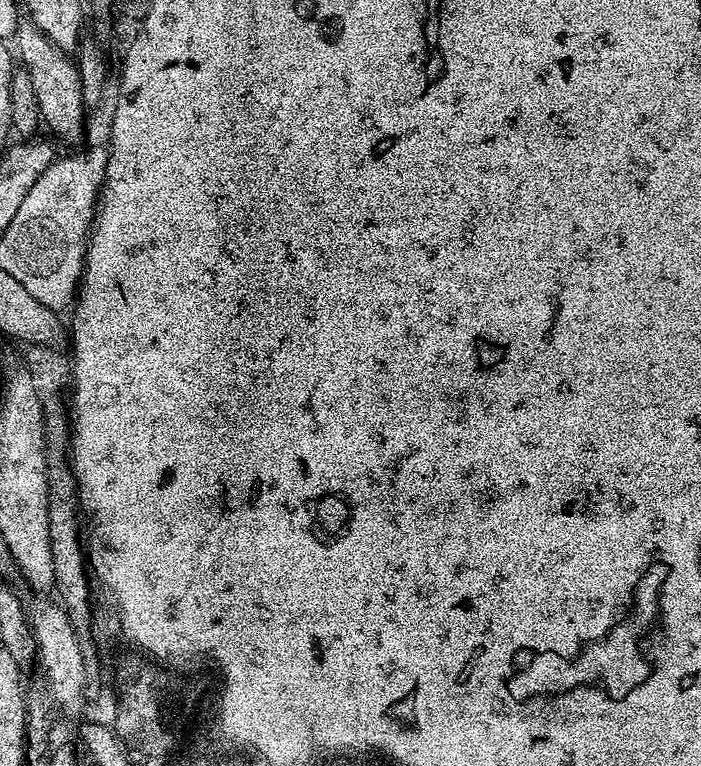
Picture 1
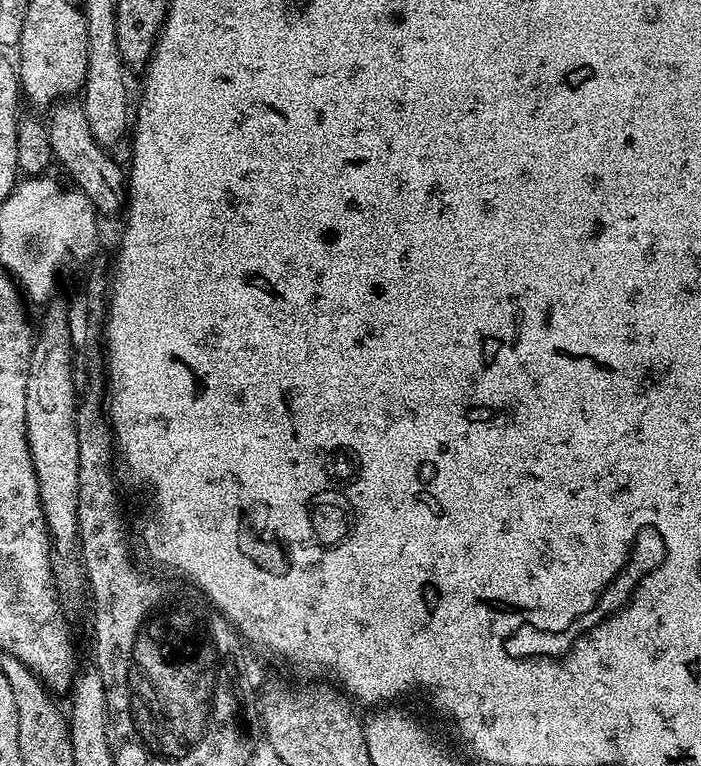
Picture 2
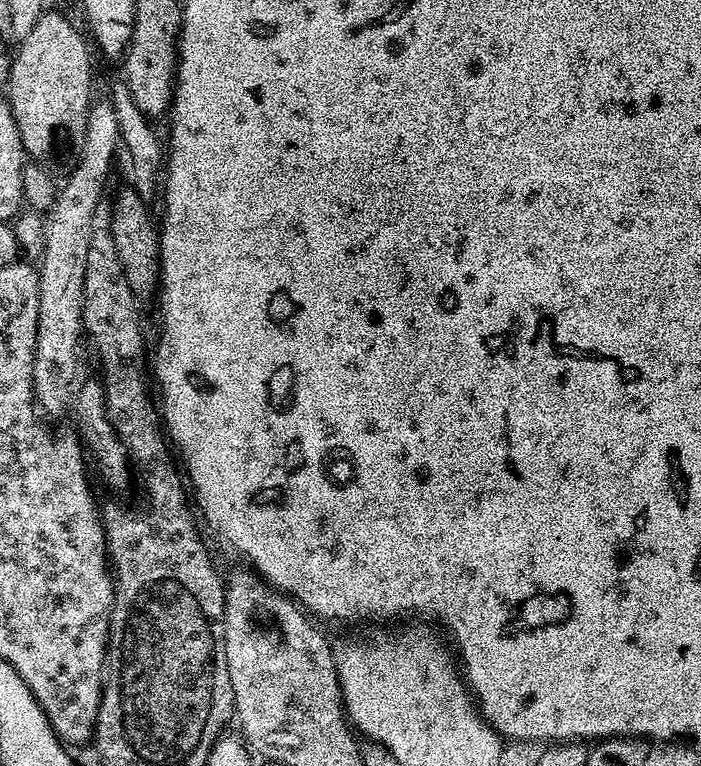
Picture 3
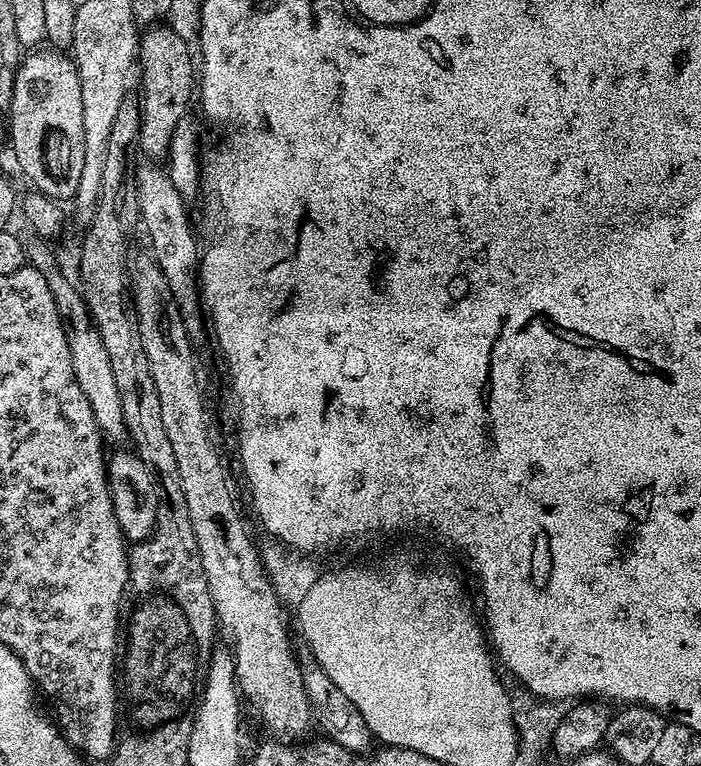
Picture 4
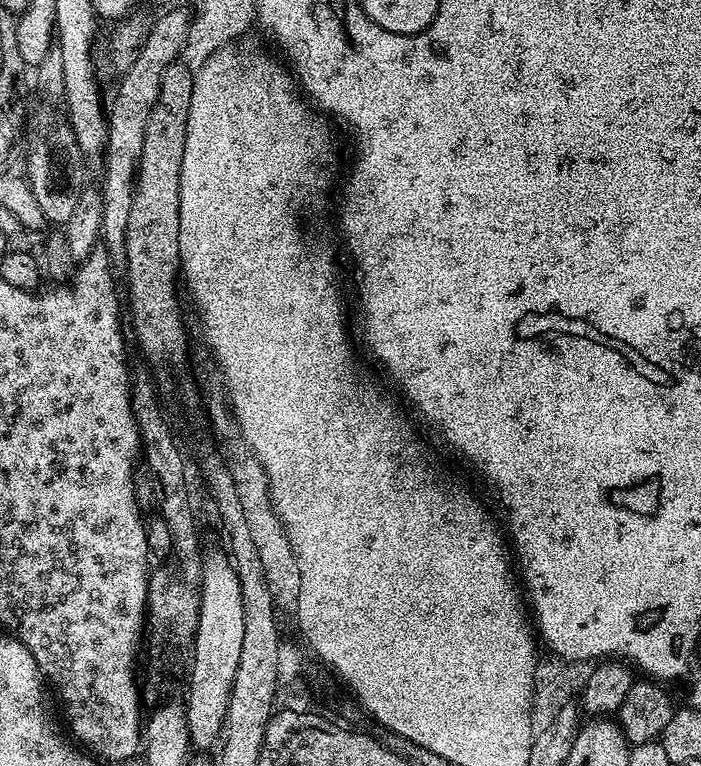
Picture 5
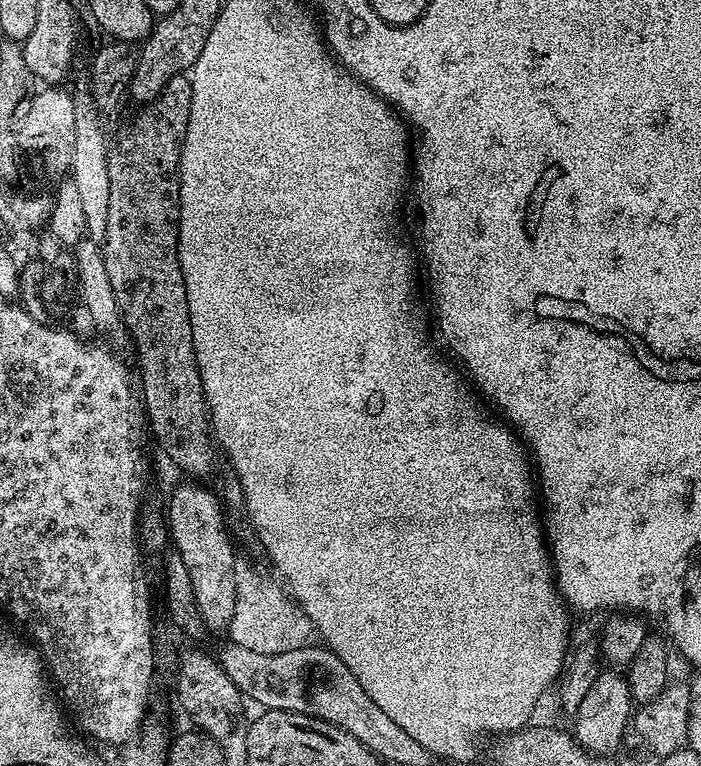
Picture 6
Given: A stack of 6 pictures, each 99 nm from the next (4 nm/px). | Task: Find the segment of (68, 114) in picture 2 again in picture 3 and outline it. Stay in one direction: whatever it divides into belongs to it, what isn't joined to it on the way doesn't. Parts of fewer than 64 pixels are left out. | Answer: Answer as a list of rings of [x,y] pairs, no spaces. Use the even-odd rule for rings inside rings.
[[[123,187],[110,206],[111,237],[118,249],[118,262],[126,274],[133,297],[143,302],[157,295],[160,286],[160,241],[154,220],[148,212],[145,199],[133,187]]]

